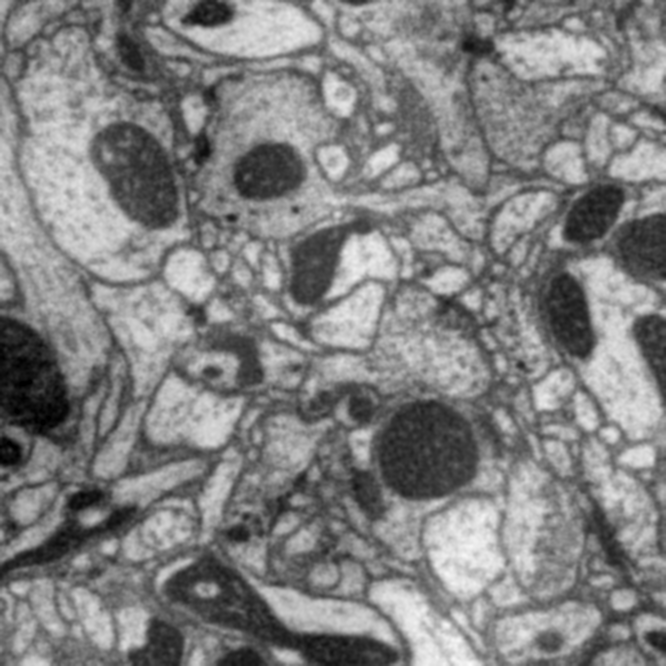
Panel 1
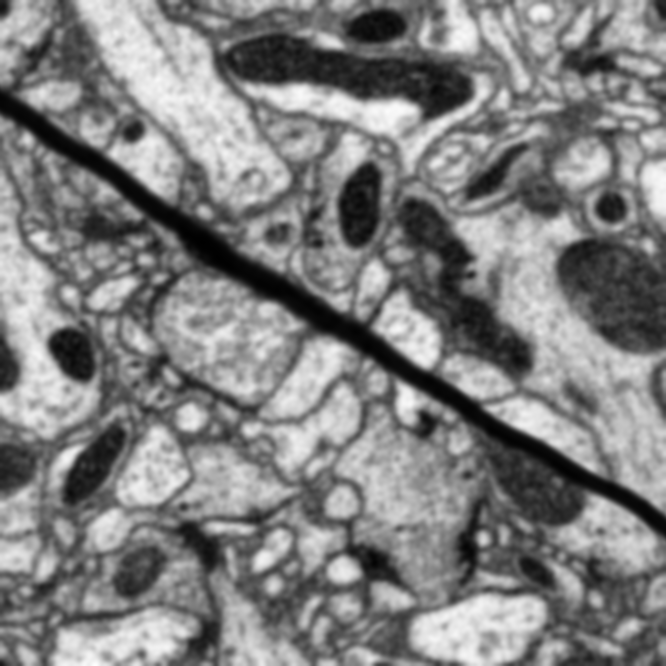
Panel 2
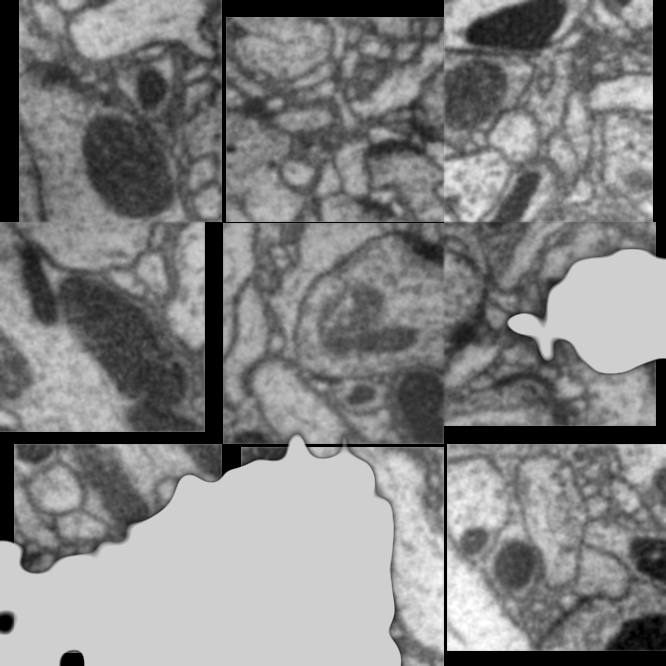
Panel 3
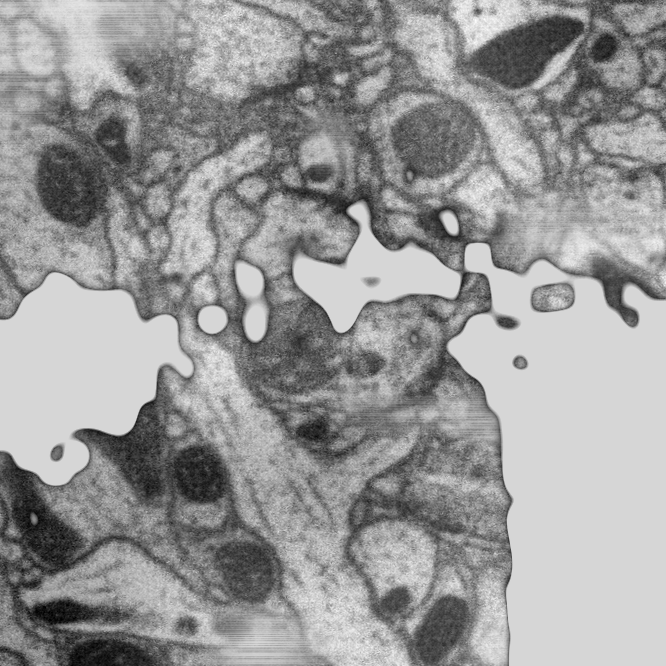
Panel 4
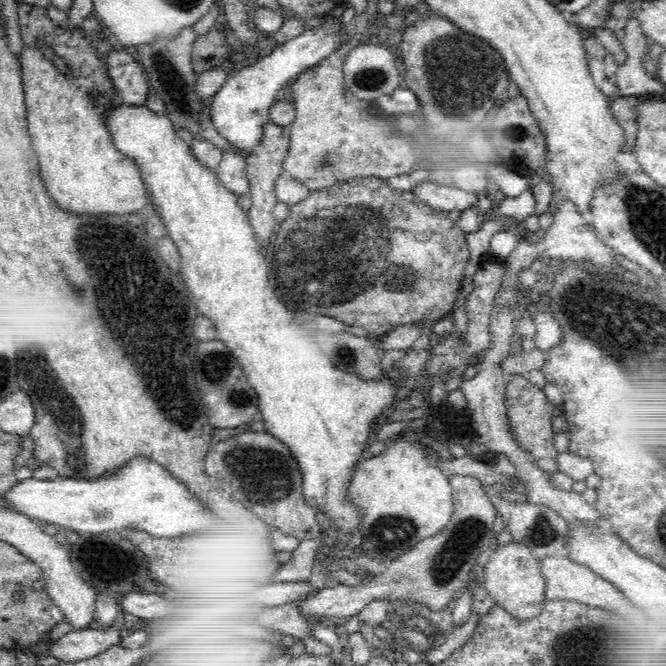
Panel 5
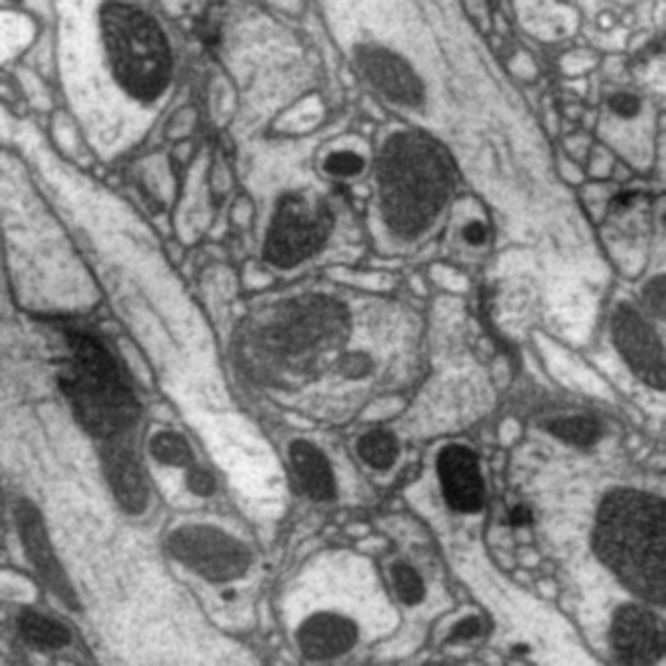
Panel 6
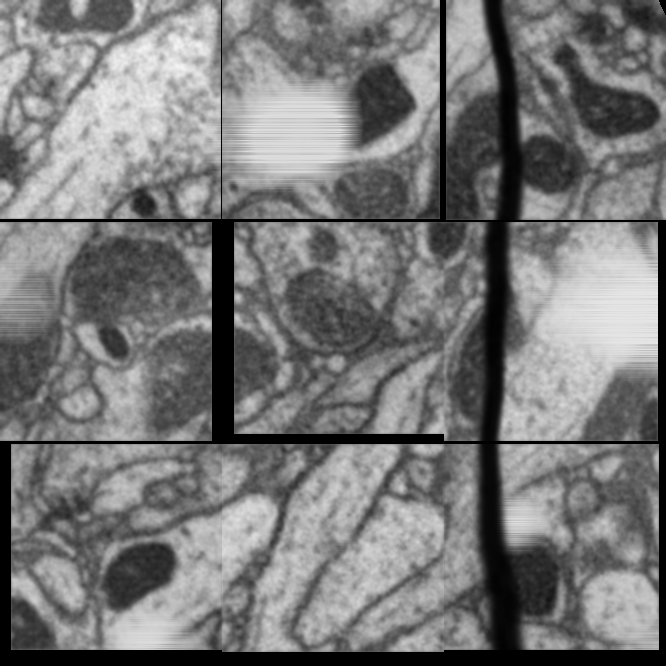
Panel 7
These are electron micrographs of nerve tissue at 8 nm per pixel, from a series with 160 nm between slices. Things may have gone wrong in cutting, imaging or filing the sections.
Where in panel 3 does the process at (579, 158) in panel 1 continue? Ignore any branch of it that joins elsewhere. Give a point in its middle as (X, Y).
(516, 135)

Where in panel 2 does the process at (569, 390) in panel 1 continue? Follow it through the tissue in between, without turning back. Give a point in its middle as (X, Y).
(109, 295)

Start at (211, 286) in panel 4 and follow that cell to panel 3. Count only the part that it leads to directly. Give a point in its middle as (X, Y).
(253, 331)

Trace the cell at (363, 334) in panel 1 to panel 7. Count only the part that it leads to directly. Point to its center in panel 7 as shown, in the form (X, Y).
(154, 407)

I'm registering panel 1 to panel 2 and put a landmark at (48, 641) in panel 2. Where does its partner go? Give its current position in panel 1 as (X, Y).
(632, 72)

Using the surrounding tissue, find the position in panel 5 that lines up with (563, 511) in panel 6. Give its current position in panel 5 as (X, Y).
(611, 417)

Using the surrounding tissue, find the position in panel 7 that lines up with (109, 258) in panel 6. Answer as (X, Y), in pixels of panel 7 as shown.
(336, 509)

